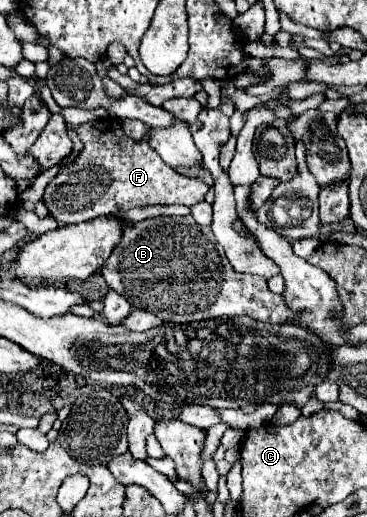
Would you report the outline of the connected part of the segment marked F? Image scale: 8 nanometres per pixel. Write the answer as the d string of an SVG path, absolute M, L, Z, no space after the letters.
M115 118L87 122L77 128L77 134L85 142L85 150L75 162L61 168L61 172L51 180L43 194L49 214L59 224L79 224L135 206L193 206L201 202L209 190L207 184L203 184L199 178L179 176L171 166L163 164L159 154L149 148L147 138L143 142L133 142L127 138L121 122Z

